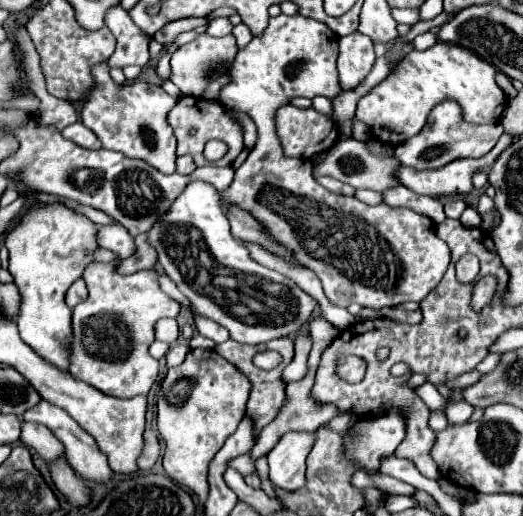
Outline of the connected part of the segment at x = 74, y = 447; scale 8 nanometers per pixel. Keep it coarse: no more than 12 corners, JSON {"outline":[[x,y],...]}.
{"outline":[[42,399],[22,417],[64,443],[72,469],[102,485],[104,453],[68,413]]}

